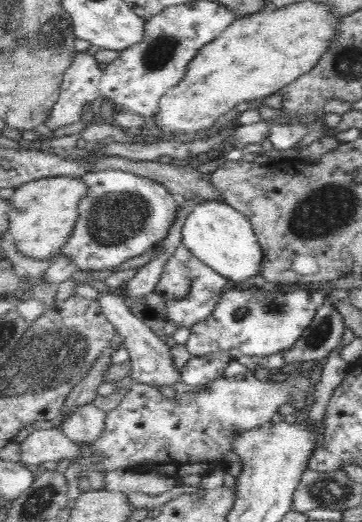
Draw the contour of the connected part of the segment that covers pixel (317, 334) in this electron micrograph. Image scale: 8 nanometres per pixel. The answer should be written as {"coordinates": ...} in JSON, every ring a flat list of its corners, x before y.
{"coordinates":[[326,297,322,306,316,309,312,322,306,327,302,336,292,348,276,352,272,356,253,357,254,362,262,368,281,368,292,362,320,360,329,356,332,350,340,346,345,322,342,315,332,305,334,299]]}

